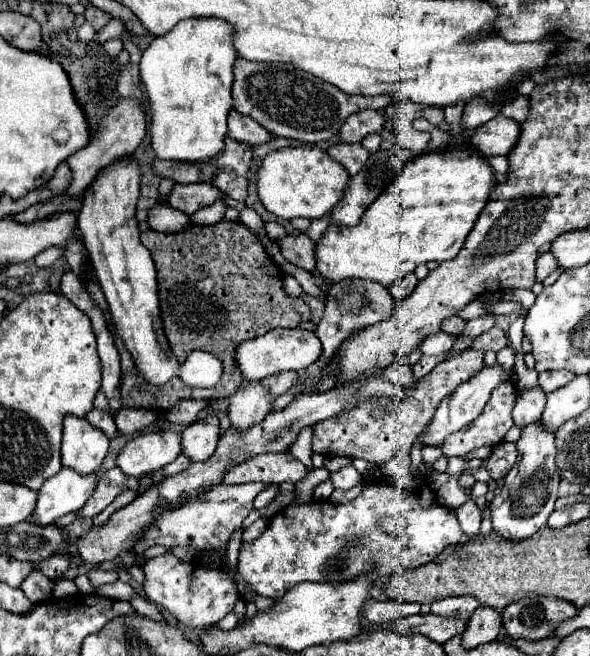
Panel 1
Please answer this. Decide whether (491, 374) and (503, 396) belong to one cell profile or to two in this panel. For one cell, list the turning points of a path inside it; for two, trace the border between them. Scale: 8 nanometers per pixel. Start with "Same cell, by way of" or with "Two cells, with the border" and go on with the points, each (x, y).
Two cells, with the border (461, 431), (462, 427), (466, 427), (466, 425), (469, 425), (469, 422), (475, 421), (482, 414), (494, 389), (497, 389), (505, 382), (514, 383)

